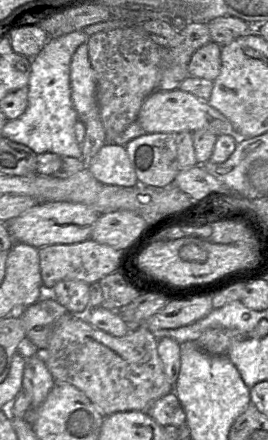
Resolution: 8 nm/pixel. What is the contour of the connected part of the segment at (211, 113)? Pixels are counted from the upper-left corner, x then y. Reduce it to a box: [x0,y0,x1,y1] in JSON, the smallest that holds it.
[136,90,236,137]

